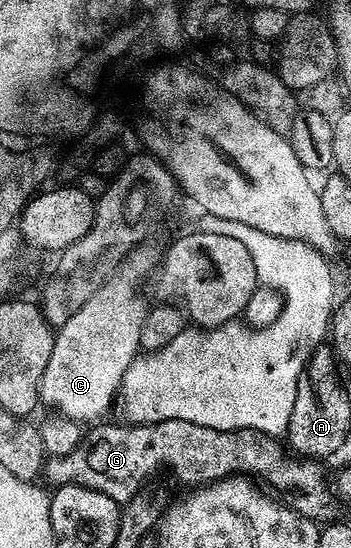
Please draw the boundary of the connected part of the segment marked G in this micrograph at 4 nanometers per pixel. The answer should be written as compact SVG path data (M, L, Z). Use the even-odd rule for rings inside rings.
M169 419L156 425L122 424L104 424L104 429L92 439L88 449L80 448L68 457L56 460L54 464L55 473L60 477L58 480L101 491L101 495L109 495L109 499L122 507L137 496L142 490L139 488L158 469L172 469L181 484L191 485L187 487L202 487L227 477L250 475L288 493L291 508L304 517L319 523L330 518L327 517L331 513L327 506L327 477L319 466L322 464L315 459L300 459L292 455L278 436L258 433L255 429L221 431L181 419Z

